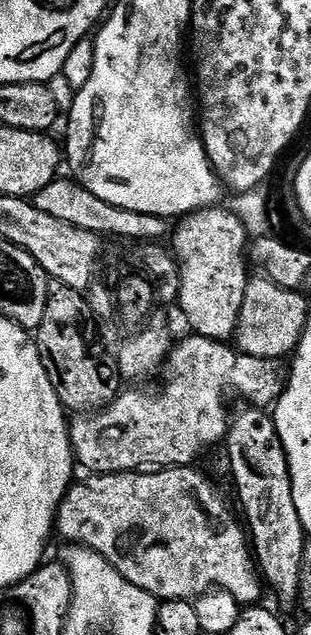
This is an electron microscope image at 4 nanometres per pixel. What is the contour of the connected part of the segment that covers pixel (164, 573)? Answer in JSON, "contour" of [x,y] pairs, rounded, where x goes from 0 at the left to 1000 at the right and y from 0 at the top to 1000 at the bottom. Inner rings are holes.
{"contour":[[[550,734],[540,737],[505,737],[495,739],[489,743],[418,743],[412,746],[318,746],[309,750],[286,750],[286,754],[280,754],[277,759],[254,759],[257,757],[251,757],[244,762],[225,764],[222,773],[209,776],[209,784],[203,786],[203,789],[196,789],[196,798],[183,803],[183,820],[177,824],[177,835],[186,843],[196,839],[199,844],[212,847],[206,850],[212,855],[283,860],[289,866],[302,866],[309,872],[315,872],[318,876],[331,876],[338,880],[344,880],[344,883],[350,883],[350,887],[360,888],[360,891],[370,893],[370,896],[376,896],[376,899],[383,901],[383,907],[395,907],[402,912],[408,912],[412,917],[418,917],[421,920],[434,920],[434,926],[460,926],[460,932],[473,932],[486,939],[498,939],[508,945],[527,945],[534,948],[588,948],[598,945],[630,945],[643,942],[650,937],[669,935],[701,928],[723,929],[727,934],[752,940],[762,950],[836,950],[826,946],[833,946],[839,942],[839,929],[846,931],[846,917],[842,912],[833,909],[833,899],[830,893],[820,890],[817,874],[807,871],[807,854],[804,849],[794,846],[791,830],[778,827],[778,824],[768,820],[765,811],[756,808],[756,803],[756,811],[749,811],[746,800],[736,798],[717,786],[711,786],[707,775],[698,773],[695,769],[685,767],[682,762],[672,761],[669,756],[643,746],[640,742],[633,742],[633,737],[624,737],[621,734]]]}

